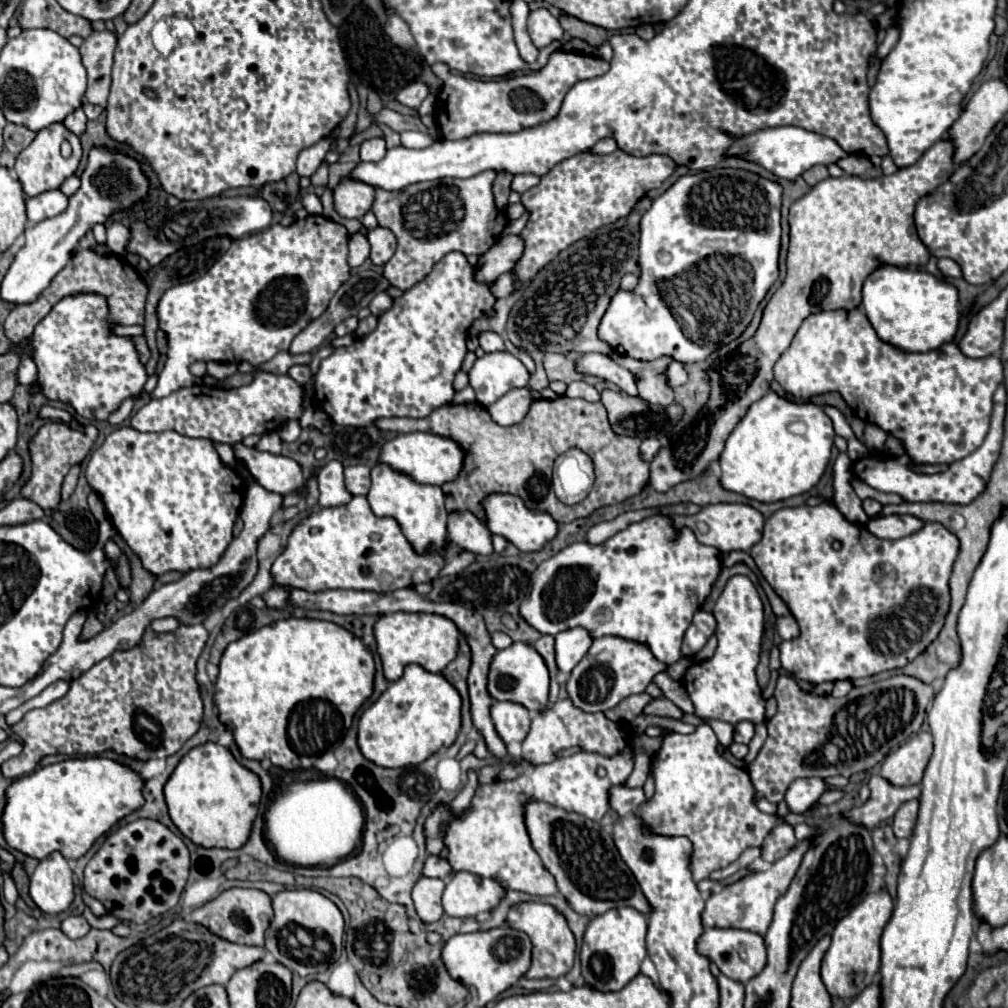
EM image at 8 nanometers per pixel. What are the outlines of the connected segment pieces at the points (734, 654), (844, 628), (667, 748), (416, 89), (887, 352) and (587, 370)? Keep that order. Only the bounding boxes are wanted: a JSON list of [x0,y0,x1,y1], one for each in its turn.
[[680,576,766,724],[750,504,958,684],[640,724,780,882],[396,82,428,108],[774,308,1002,464],[574,354,638,396]]

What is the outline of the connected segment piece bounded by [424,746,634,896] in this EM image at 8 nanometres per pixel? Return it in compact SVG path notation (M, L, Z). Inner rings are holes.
M628 746L614 756L574 752L570 756L556 758L554 762L538 764L514 780L494 780L490 784L480 784L468 810L458 816L452 816L448 804L434 806L424 822L424 836L436 836L442 824L446 824L444 848L448 850L448 862L454 872L466 870L482 878L494 878L510 890L520 890L532 896L550 896L558 892L556 880L544 868L540 856L532 848L524 822L526 804L548 802L552 806L564 808L566 812L576 812L594 822L600 822L608 810L610 786L624 784L632 768L634 752ZM598 766L606 770L606 776L598 776Z

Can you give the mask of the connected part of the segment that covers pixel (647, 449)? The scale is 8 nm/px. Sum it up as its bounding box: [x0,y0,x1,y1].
[640,438,660,462]

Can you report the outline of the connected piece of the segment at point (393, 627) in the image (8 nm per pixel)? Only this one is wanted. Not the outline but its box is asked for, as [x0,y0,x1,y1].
[374,612,460,680]

